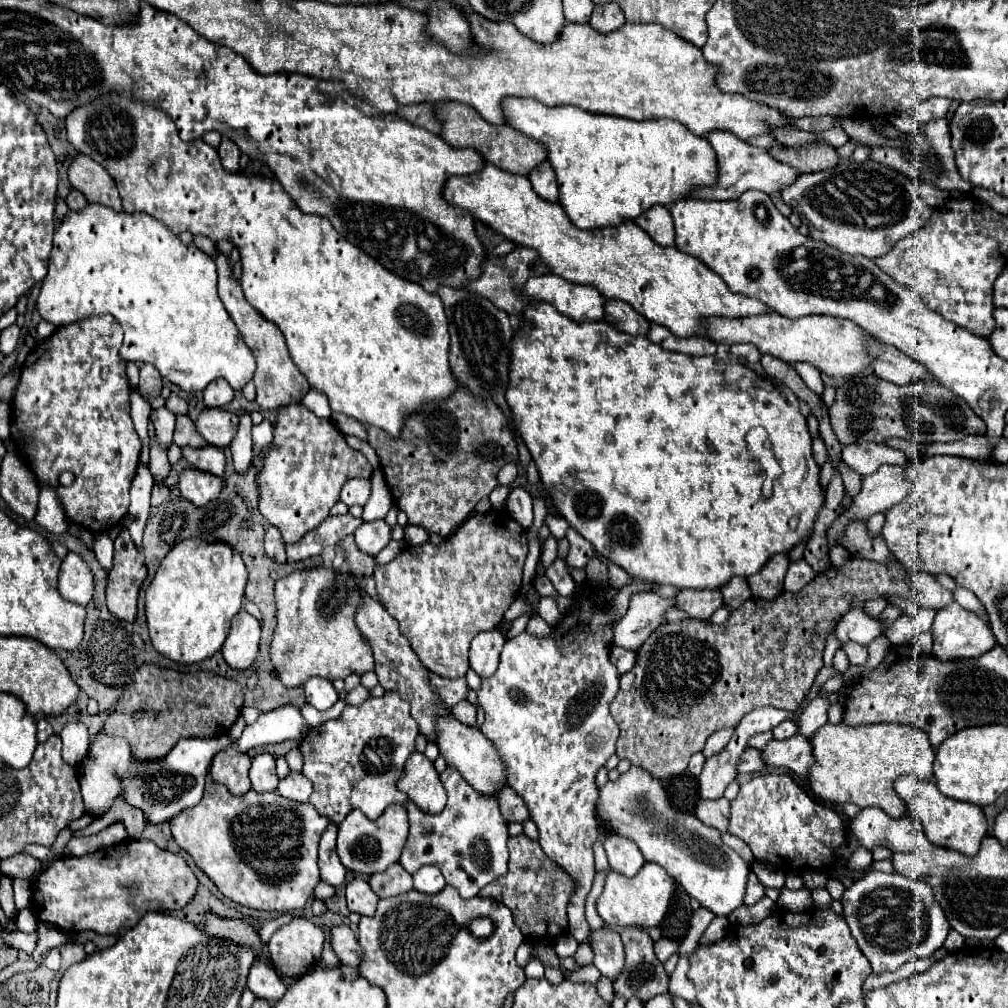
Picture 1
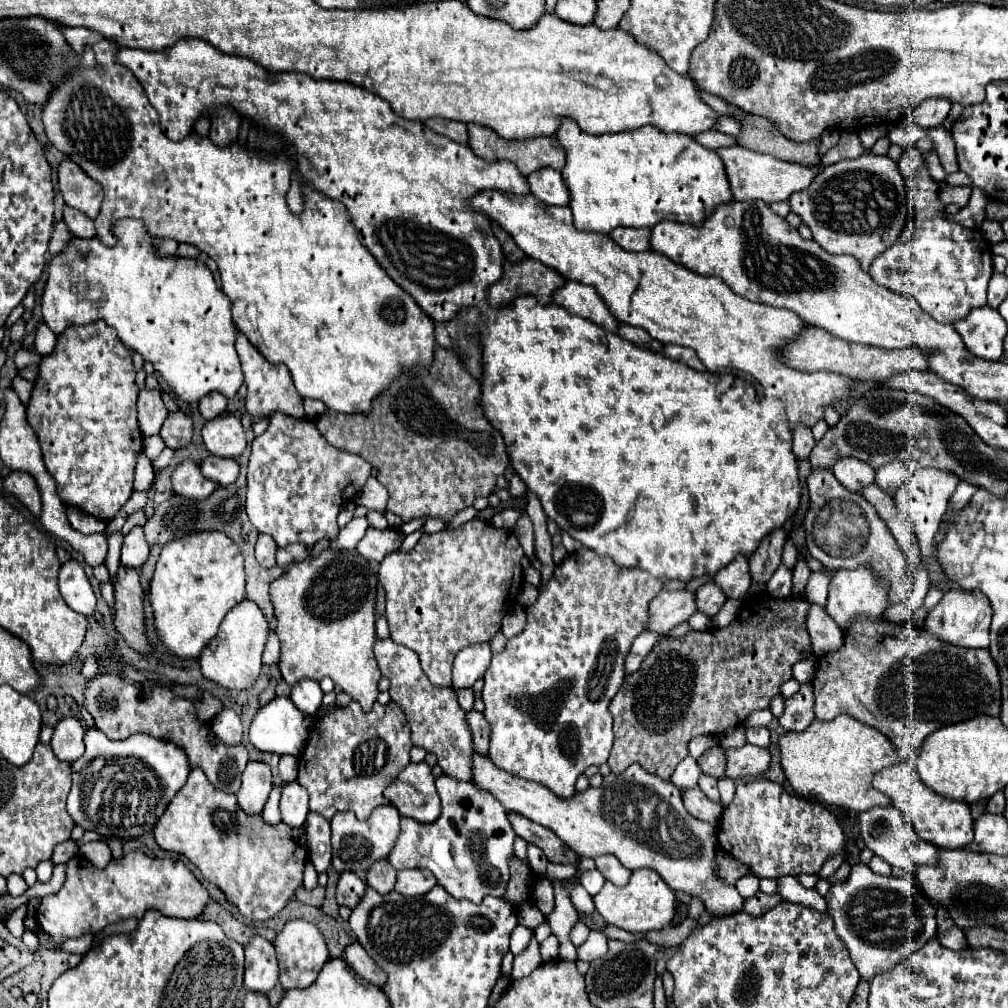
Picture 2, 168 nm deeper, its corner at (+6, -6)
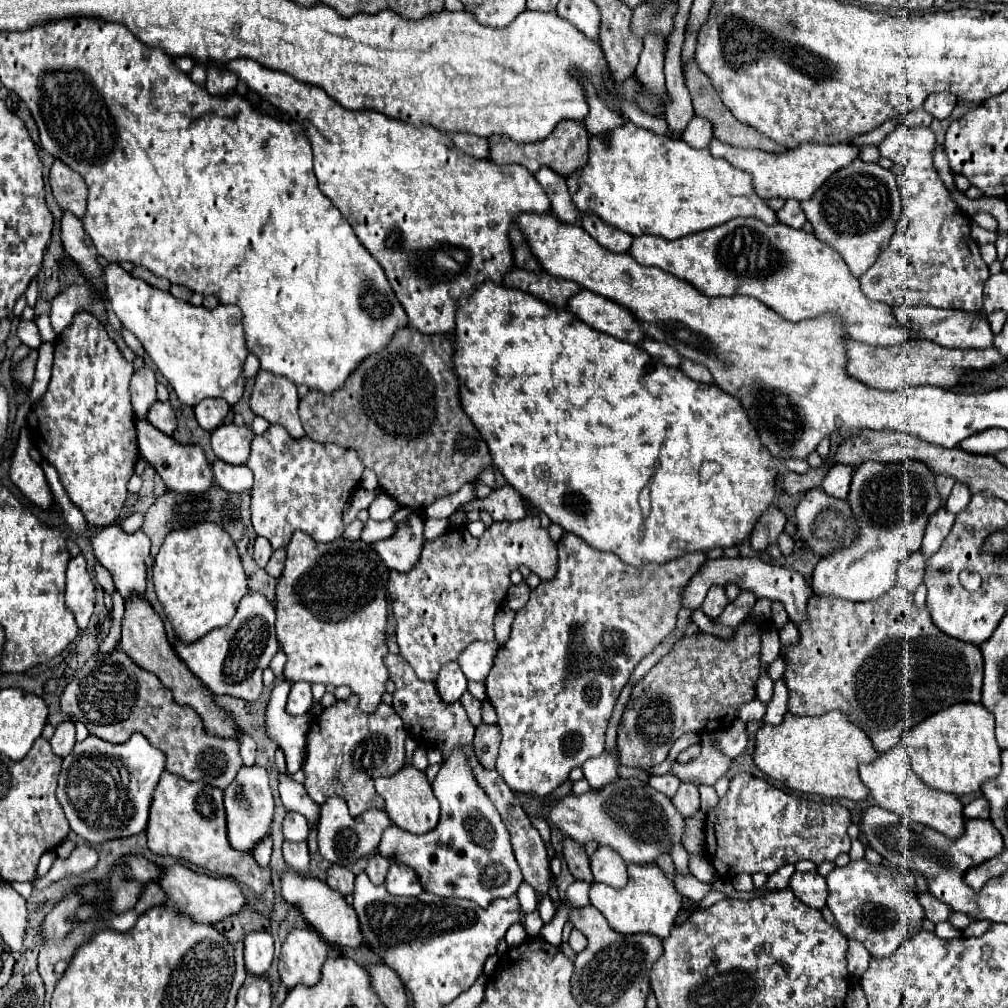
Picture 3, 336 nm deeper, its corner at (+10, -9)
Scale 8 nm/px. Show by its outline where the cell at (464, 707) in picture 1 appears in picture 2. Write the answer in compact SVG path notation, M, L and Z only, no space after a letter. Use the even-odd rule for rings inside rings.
M477 710L467 712L465 720L467 720L471 736L473 736L473 748L481 754L487 754L487 748L489 748L489 724L487 724L487 720Z

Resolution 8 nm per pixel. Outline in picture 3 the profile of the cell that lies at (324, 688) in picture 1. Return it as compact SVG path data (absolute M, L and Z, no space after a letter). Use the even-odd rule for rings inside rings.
M293 683L289 699L287 699L289 715L305 715L305 713L309 713L311 705L313 705L311 685L309 683Z

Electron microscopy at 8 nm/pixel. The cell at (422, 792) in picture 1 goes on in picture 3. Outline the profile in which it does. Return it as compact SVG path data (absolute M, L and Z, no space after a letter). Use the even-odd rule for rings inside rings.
M403 767L401 771L397 771L391 777L379 777L375 781L375 789L377 793L385 799L385 813L389 815L391 823L397 825L403 831L415 833L415 835L423 835L429 833L437 827L439 823L439 801L431 791L431 783L427 781L425 773L411 767Z

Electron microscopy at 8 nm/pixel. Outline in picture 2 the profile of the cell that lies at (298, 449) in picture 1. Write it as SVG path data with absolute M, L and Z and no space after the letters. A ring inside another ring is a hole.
M273 412L269 416L269 426L261 436L255 436L251 444L251 458L247 466L247 500L245 510L249 512L251 524L263 532L273 536L279 548L285 548L287 544L303 542L311 546L317 542L317 538L337 538L339 526L337 526L337 514L345 502L351 502L363 488L371 474L371 464L365 462L357 454L349 454L345 450L339 450L321 436L321 432L315 428L315 422L307 418L293 418L285 416L281 412Z

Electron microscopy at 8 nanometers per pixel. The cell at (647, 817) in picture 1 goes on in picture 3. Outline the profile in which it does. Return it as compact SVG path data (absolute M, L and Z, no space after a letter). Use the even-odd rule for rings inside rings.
M619 779L619 781L615 781L615 783L611 783L611 785L607 785L605 789L601 789L601 791L597 791L597 793L585 793L585 795L569 795L569 797L565 797L565 799L561 799L561 801L557 801L555 805L551 805L551 807L547 807L547 809L541 809L539 805L537 805L537 801L539 801L539 797L531 797L531 795L527 795L529 799L531 799L531 803L527 805L527 813L535 813L535 815L539 815L539 817L543 817L543 819L549 819L551 823L555 823L567 837L571 837L571 839L575 839L575 841L579 841L581 845L585 845L585 843L589 843L589 841L597 841L599 845L609 845L609 847L613 847L627 863L649 863L649 861L655 861L657 859L657 855L659 853L667 853L669 851L669 847L673 845L673 843L681 843L681 835L683 835L683 815L679 815L677 813L677 809L673 807L673 801L671 799L667 799L663 793L659 793L659 791L655 791L651 785L647 785L647 783L641 783L639 779Z

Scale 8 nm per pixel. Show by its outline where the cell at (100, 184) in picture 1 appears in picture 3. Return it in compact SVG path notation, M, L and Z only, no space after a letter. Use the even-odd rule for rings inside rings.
M55 161L49 171L49 185L61 209L75 213L79 219L85 215L87 185L79 173L69 169L65 163Z

